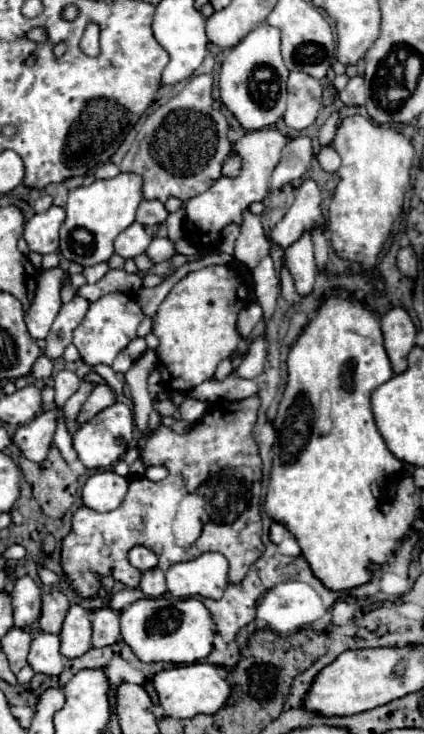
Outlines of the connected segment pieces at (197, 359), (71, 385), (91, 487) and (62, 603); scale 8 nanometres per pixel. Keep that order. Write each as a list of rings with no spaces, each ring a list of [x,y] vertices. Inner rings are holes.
[[[215,265],[187,273],[173,285],[153,315],[153,333],[159,339],[157,369],[167,391],[191,391],[213,377],[221,359],[229,357],[237,343],[237,315],[247,305],[247,285],[235,267]]]
[[[61,371],[55,375],[55,403],[57,407],[63,407],[65,401],[77,391],[81,379],[73,371]]]
[[[99,471],[85,483],[83,503],[95,511],[111,511],[123,501],[127,485],[129,481],[115,471]]]
[[[61,589],[45,591],[43,603],[41,603],[41,617],[39,617],[41,631],[59,633],[67,609],[69,609],[69,599]]]

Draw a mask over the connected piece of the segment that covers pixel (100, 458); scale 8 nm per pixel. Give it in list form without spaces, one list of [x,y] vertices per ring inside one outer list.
[[[113,403],[73,433],[73,449],[87,469],[111,467],[133,441],[133,413],[125,403]]]

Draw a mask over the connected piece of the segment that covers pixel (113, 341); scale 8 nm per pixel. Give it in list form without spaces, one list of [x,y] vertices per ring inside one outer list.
[[[111,293],[101,297],[99,301],[89,305],[89,311],[83,319],[83,323],[75,329],[73,333],[73,345],[77,347],[81,361],[89,367],[93,365],[111,365],[113,359],[117,357],[117,353],[127,347],[127,343],[131,339],[135,339],[135,331],[139,327],[139,323],[143,321],[143,311],[137,305],[137,301],[133,299],[133,295],[127,293]]]

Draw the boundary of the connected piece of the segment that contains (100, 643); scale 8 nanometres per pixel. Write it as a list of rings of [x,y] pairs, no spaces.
[[[109,607],[93,611],[93,647],[107,647],[117,641],[121,641],[117,613]]]

